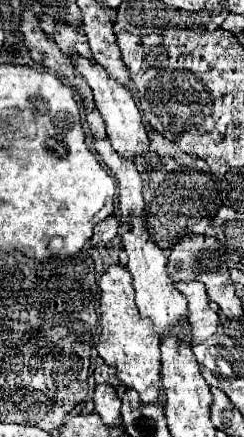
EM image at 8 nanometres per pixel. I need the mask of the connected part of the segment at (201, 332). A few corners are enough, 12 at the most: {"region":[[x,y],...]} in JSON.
{"region":[[175,283],[189,301],[191,345],[217,331],[219,317],[209,307],[203,283]]}

